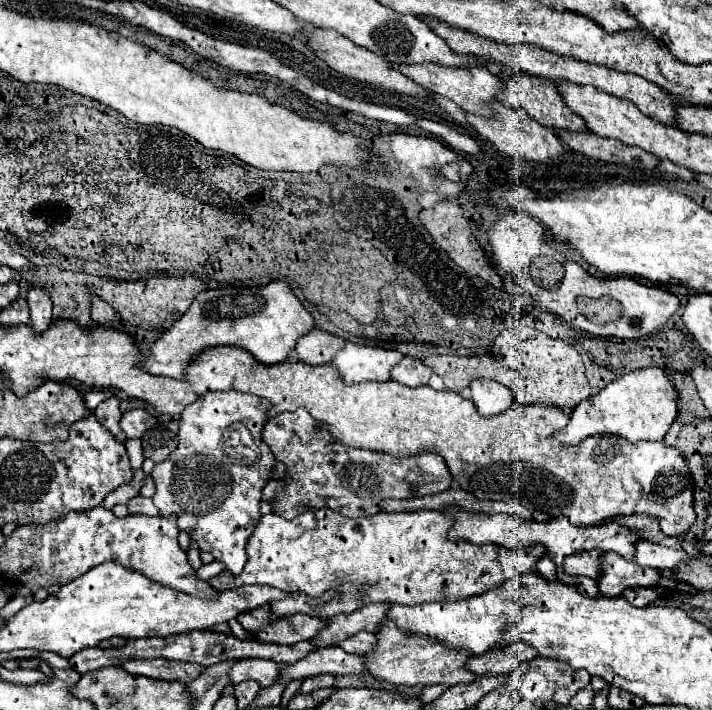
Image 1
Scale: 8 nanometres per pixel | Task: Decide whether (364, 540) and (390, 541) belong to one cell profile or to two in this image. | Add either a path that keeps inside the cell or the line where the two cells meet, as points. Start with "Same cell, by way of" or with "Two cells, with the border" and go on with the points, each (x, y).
Same cell, by way of (382, 542)

